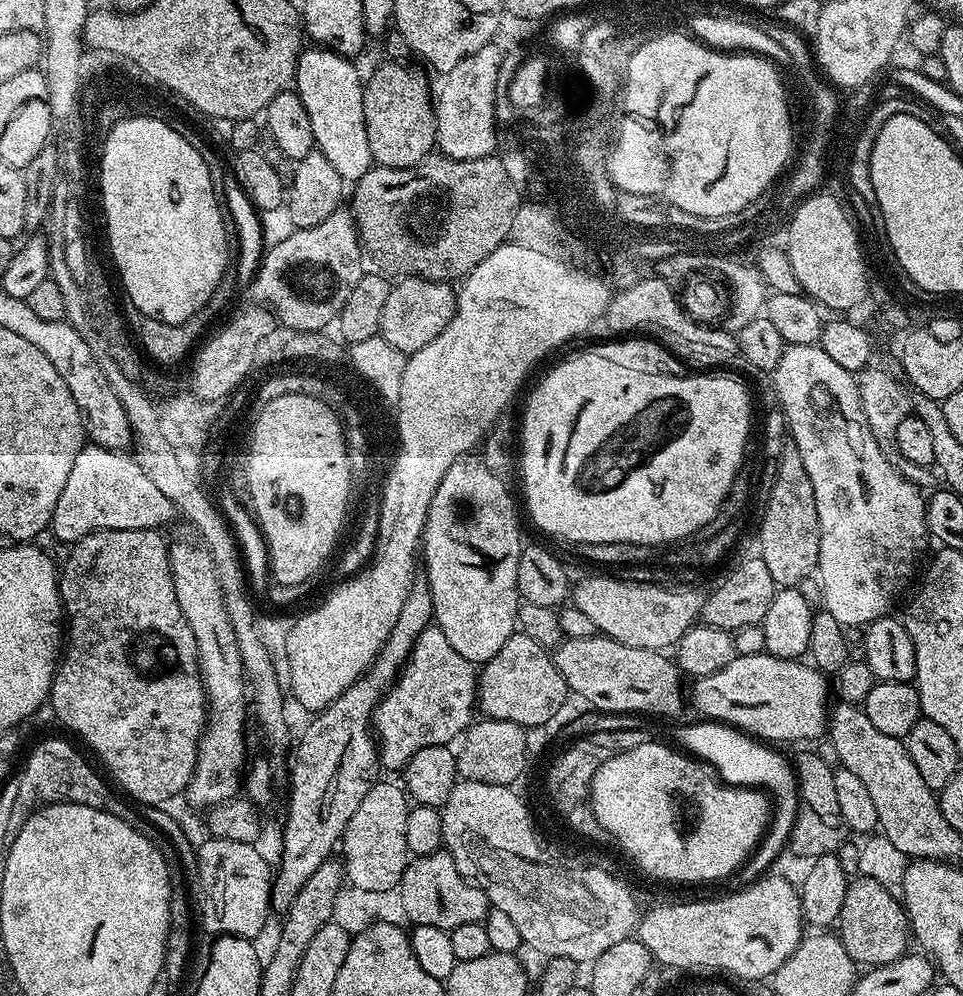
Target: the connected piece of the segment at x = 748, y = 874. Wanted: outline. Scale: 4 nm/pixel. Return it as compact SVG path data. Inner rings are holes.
M719 722L700 723L704 724L682 725L676 732L677 742L675 743L695 759L712 765L725 784L763 790L770 797L772 809L767 829L760 843L757 844L756 851L738 869L738 877L740 876L741 880L739 883L747 886L753 880L761 879L771 869L768 867L779 858L780 851L789 847L792 827L796 821L796 811L800 805L796 770L790 763L789 757L787 760L782 753L772 749L775 747L741 732L738 728Z

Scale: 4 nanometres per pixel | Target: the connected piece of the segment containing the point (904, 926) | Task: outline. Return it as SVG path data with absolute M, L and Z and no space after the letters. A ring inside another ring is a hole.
M857 875L849 879L846 898L842 898L838 935L842 946L846 946L846 954L850 954L857 966L889 964L909 951L908 914L903 903L892 896L886 886L874 882L869 876Z

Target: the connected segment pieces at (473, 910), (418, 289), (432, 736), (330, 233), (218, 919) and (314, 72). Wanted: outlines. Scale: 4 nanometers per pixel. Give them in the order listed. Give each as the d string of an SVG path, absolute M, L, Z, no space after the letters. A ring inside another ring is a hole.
M447 850L415 857L402 874L398 891L402 898L405 921L413 925L438 926L451 930L454 926L482 922L488 916L490 905L486 894L456 869L454 858Z
M420 276L397 279L382 310L379 339L405 354L422 350L422 346L434 342L454 318L456 293L457 289L451 283L442 280L423 280Z
M430 626L418 634L396 683L384 693L372 714L379 763L399 773L408 765L410 758L418 754L418 750L439 744L448 746L453 743L452 739L455 741L463 737L472 727L478 712L477 679L477 665L462 658L462 654L450 646L446 634L442 634L439 628Z
M347 207L337 208L326 222L318 222L318 226L298 228L289 231L285 240L280 240L272 249L269 247L263 253L260 268L250 283L250 290L257 305L271 310L275 319L285 329L296 334L321 333L328 323L335 321L340 315L342 306L346 306L346 298L350 298L358 278L362 278L366 271L366 253L360 242L360 235L356 232L356 217Z
M215 838L205 839L205 844L198 848L200 868L200 882L202 901L198 920L204 923L204 928L217 936L240 936L243 940L255 941L256 935L268 924L268 916L272 912L272 885L274 883L273 865L268 865L268 860L259 852L256 844L246 842L230 842Z
M308 46L296 61L294 91L300 96L306 113L310 116L315 147L338 170L345 182L355 182L364 177L373 166L370 142L366 142L364 117L364 80L347 56L337 56L323 46Z

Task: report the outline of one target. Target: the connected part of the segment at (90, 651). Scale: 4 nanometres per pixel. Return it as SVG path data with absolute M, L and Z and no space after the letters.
M117 526L114 530L97 530L77 540L67 549L68 557L59 569L60 603L66 617L66 647L56 666L56 677L52 679L50 708L52 712L73 732L81 736L96 751L96 756L108 767L107 775L120 783L121 793L129 792L133 801L141 800L141 805L167 805L171 796L187 789L192 777L192 767L196 764L196 744L204 733L204 722L208 714L208 702L204 699L204 687L200 681L200 667L196 661L196 639L186 618L182 618L182 606L178 606L178 594L174 590L172 561L169 541L160 537L159 531L135 526Z

